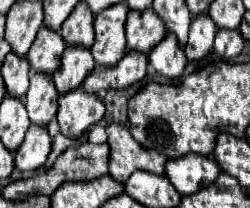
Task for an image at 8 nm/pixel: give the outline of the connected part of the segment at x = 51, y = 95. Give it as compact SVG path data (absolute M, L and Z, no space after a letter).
M32 74L30 88L26 94L26 110L36 126L48 126L58 112L58 92L48 76Z

